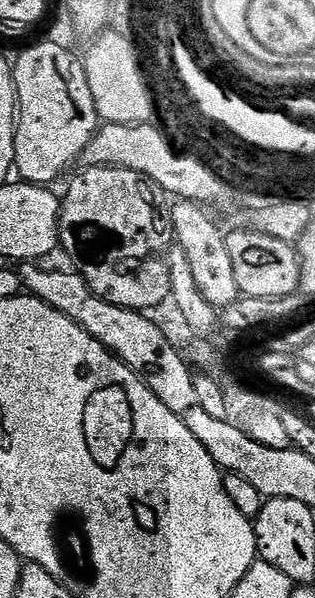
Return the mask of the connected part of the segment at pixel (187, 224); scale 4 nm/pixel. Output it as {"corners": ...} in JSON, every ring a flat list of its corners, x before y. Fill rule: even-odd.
{"corners":[[175,201,172,204,171,211,169,207,169,227,174,238,175,235,179,238,176,239,178,247,185,249,185,257,189,257,189,266,201,297,205,297,205,301,217,309,233,305,241,296,237,277,233,274,233,260,229,257,225,231,206,215,208,212,200,204,186,201]]}

